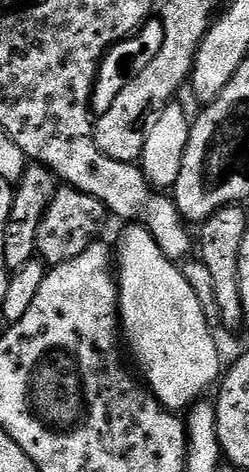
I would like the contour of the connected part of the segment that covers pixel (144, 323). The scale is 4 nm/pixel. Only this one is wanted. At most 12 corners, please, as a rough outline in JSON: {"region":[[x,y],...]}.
{"region":[[143,225],[114,251],[120,330],[168,410],[222,373],[206,313]]}

